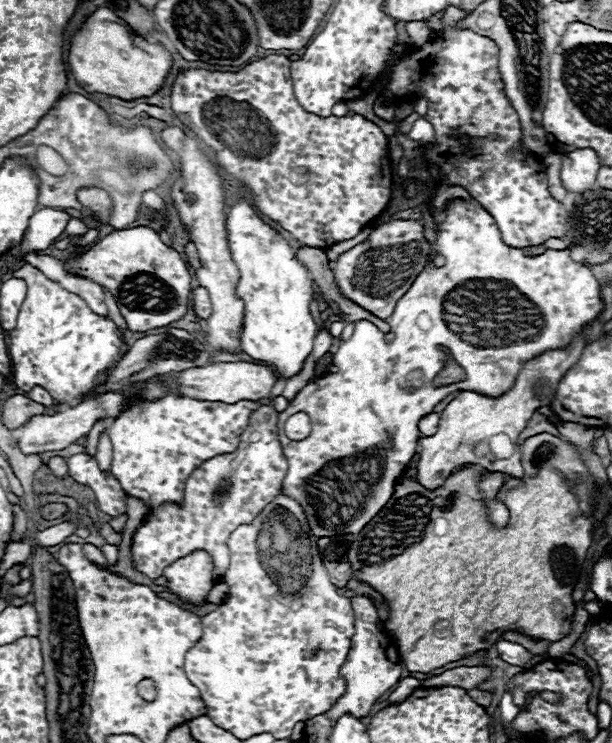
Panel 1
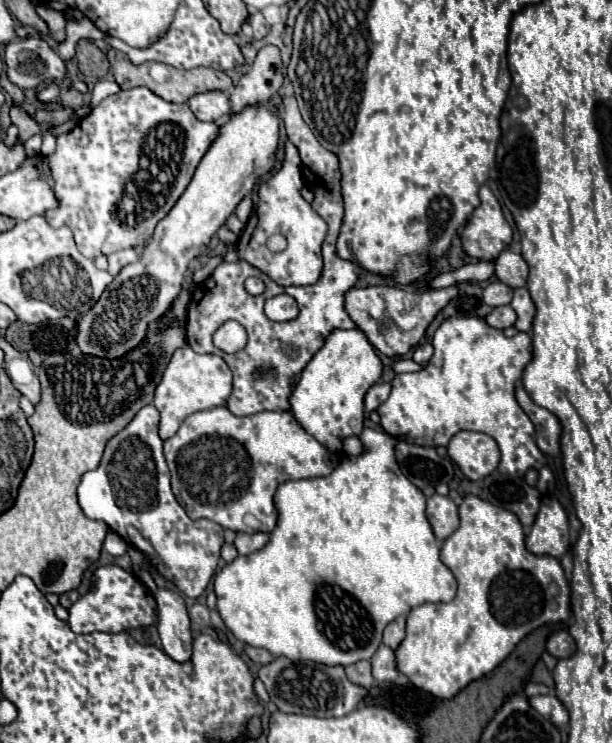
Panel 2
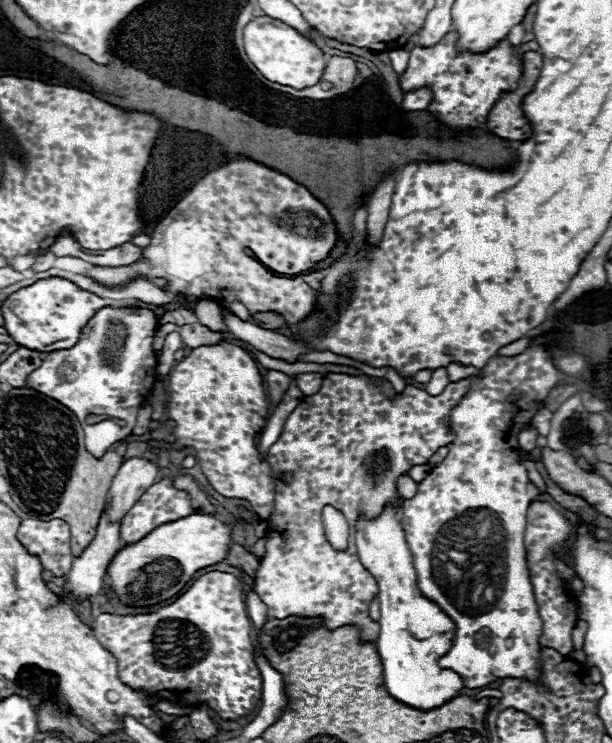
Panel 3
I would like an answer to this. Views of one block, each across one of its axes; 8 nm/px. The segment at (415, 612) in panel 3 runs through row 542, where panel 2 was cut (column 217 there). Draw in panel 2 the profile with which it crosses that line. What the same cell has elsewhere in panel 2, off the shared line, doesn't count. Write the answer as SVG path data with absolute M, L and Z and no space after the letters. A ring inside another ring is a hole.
M190 346L176 350L154 396L154 406L160 412L160 424L158 424L160 438L166 440L174 436L184 418L188 418L190 414L224 406L230 394L232 394L232 372L220 356L196 354Z

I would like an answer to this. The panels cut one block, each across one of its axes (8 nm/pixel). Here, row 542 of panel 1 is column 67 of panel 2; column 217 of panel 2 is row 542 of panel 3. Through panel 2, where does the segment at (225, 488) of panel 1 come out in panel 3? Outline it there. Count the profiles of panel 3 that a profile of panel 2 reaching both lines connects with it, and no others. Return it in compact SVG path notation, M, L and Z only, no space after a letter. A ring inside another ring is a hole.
M164 476L160 482L152 484L134 502L134 506L130 508L130 512L122 518L122 526L120 526L122 542L124 542L124 546L126 544L136 544L138 540L142 540L142 536L148 536L154 528L158 528L162 524L168 524L168 522L174 522L174 520L180 520L180 518L186 518L190 514L194 514L194 508L192 508L192 500L190 500L188 492L174 488L174 484L170 482L170 478Z

